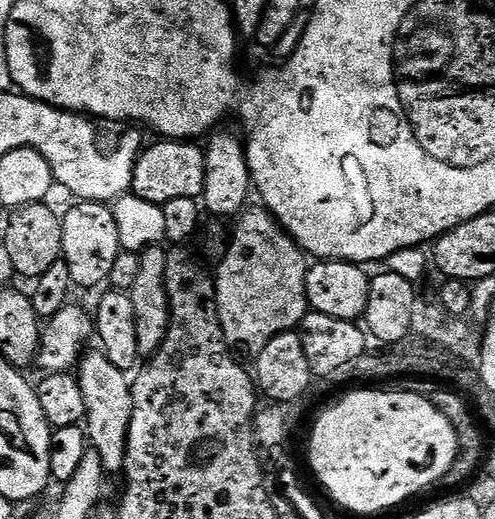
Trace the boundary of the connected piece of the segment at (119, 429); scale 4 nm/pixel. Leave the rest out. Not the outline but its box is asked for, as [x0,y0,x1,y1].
[76,350,134,473]

